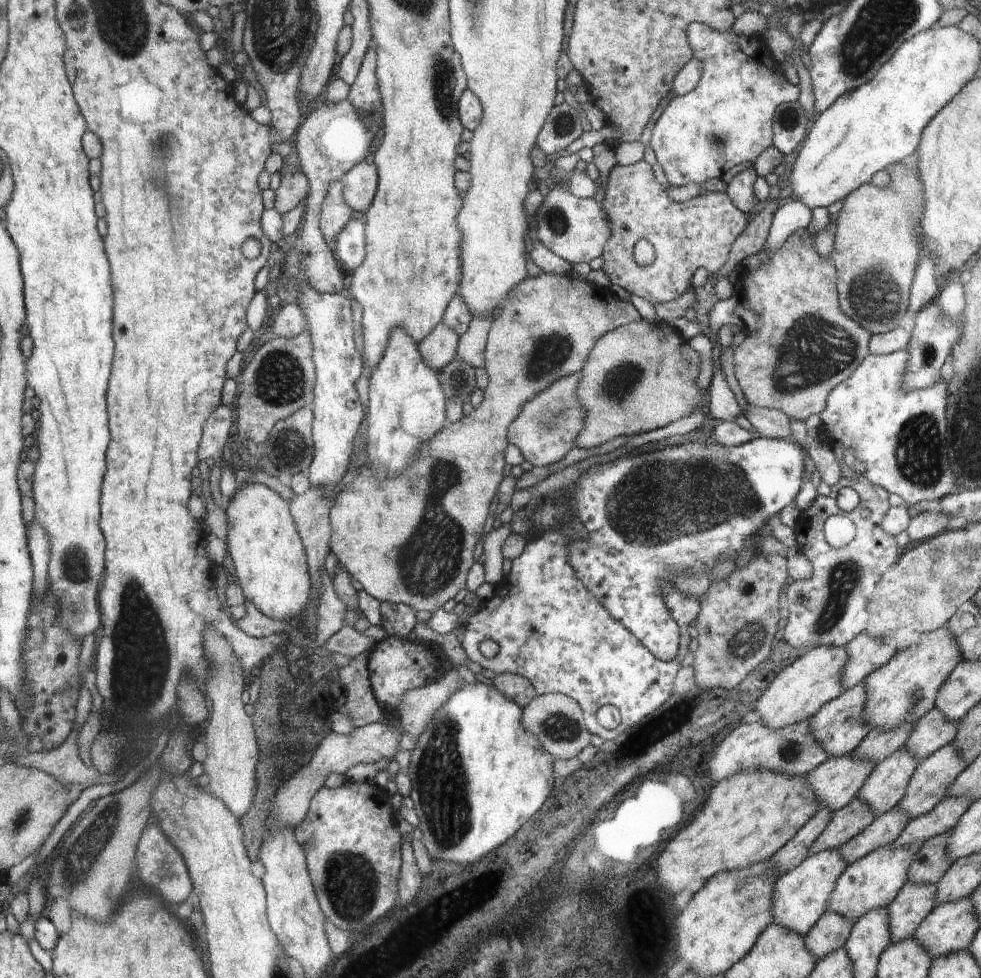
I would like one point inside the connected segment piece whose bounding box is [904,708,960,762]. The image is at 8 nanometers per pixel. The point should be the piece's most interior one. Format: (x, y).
(934, 730)

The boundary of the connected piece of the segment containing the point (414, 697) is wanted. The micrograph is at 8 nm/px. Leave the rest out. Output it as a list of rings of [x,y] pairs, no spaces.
[[[452,668],[449,672],[440,675],[433,683],[407,690],[403,694],[403,701],[397,706],[404,733],[418,739],[434,711],[448,700],[452,692],[465,684],[464,678]]]

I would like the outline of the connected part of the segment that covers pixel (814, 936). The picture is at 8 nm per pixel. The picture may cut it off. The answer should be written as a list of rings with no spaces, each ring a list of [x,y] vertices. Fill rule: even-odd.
[[[828,910],[818,919],[818,922],[807,932],[805,938],[805,943],[815,954],[817,962],[829,952],[844,947],[844,943],[849,937],[849,932],[852,930],[854,923],[852,919],[846,918],[843,914]]]

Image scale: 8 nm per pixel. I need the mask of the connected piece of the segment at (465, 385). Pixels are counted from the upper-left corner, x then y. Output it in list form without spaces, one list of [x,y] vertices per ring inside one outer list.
[[[461,360],[450,361],[441,371],[438,378],[445,398],[460,399],[462,406],[470,401],[470,394],[476,387],[474,367]]]

